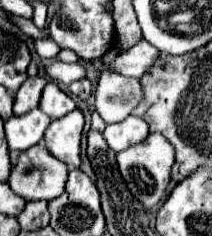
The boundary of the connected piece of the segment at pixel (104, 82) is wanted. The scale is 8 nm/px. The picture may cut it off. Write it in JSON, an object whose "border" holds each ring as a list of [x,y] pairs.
{"border":[[[102,69],[96,89],[96,111],[106,123],[116,123],[126,119],[134,107],[142,101],[142,83],[140,79],[126,77],[112,69]]]}

